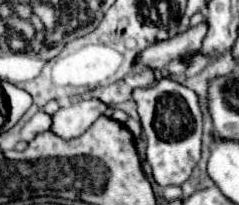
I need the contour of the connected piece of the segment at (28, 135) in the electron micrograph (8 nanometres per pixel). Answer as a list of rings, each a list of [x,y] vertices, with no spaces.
[[[40,110],[38,114],[34,114],[34,118],[30,122],[26,122],[26,126],[20,132],[20,138],[26,140],[26,142],[30,142],[36,134],[50,130],[50,124],[52,124],[52,118]]]

